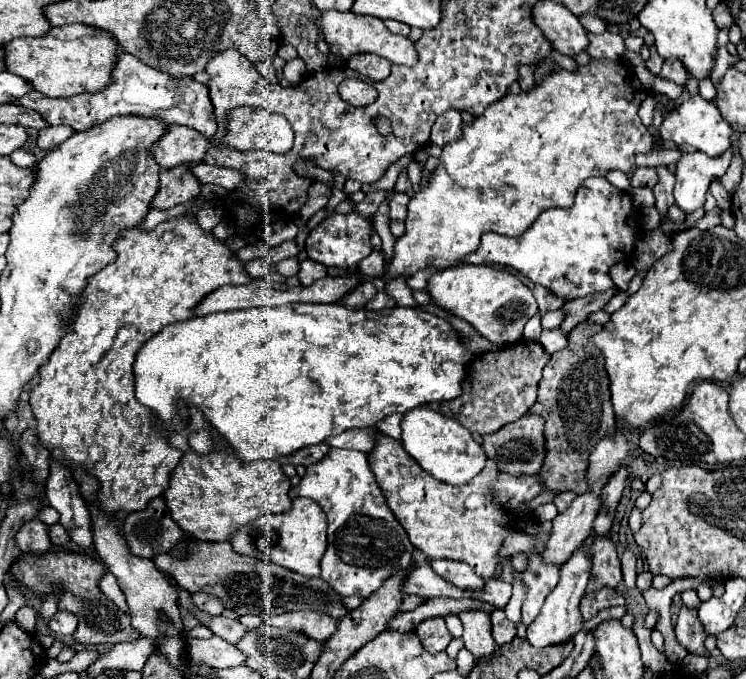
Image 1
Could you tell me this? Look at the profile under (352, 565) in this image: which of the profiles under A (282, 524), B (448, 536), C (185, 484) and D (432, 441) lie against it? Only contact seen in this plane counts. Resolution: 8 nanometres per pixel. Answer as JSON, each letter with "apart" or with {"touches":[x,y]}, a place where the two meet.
{"A":{"touches":[326,526]},"B":{"touches":[387,503]},"C":{"touches":[289,495]},"D":"apart"}

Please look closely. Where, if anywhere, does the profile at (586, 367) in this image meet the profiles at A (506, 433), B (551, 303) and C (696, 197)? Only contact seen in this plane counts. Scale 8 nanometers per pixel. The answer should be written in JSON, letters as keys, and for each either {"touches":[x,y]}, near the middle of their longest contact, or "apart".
{"A":{"touches":[544,437]},"B":"apart","C":"apart"}

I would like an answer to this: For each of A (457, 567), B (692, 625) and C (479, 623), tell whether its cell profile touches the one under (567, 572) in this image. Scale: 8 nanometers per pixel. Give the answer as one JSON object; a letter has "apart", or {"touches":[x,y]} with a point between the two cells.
{"A":"apart","B":"apart","C":"apart"}

